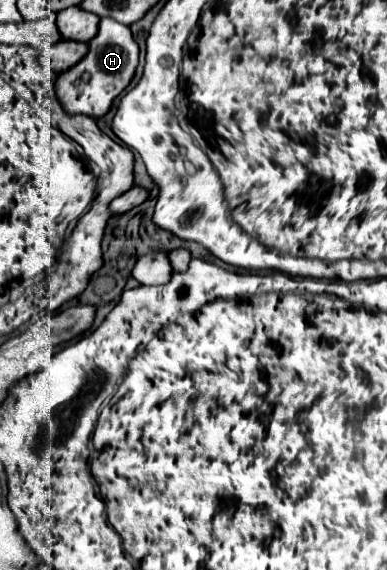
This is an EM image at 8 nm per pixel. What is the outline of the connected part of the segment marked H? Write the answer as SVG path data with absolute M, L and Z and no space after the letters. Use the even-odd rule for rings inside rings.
M111 17L101 19L99 33L89 41L89 53L69 71L63 71L57 79L57 97L67 113L83 113L91 117L103 117L113 101L131 83L139 65L139 47L131 35L131 29Z

